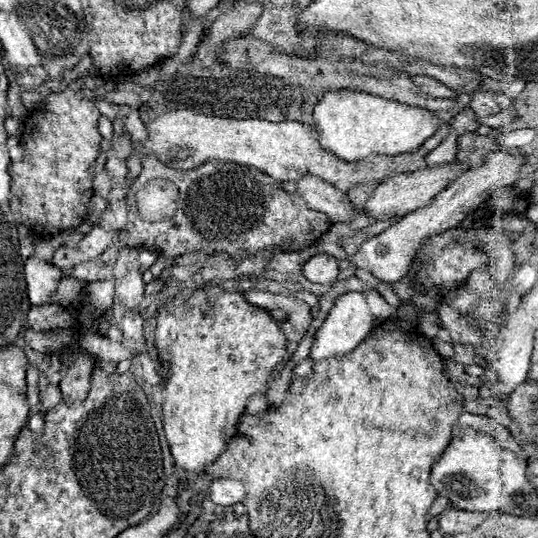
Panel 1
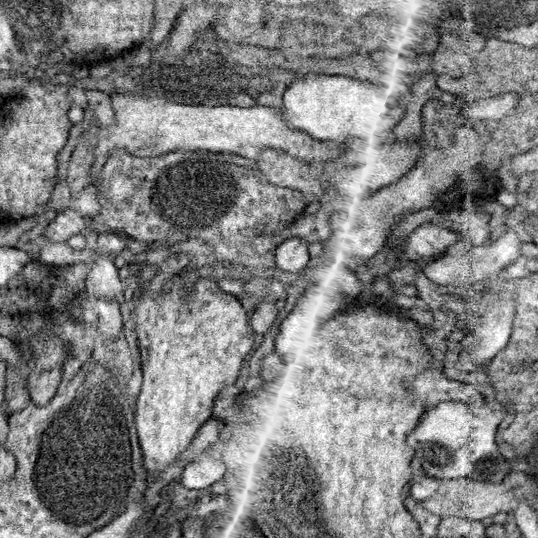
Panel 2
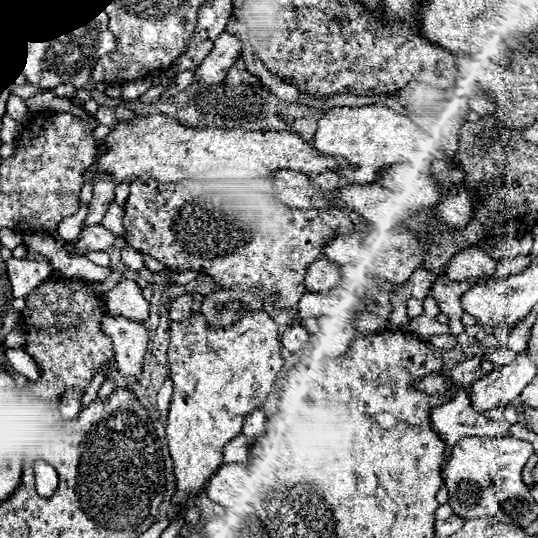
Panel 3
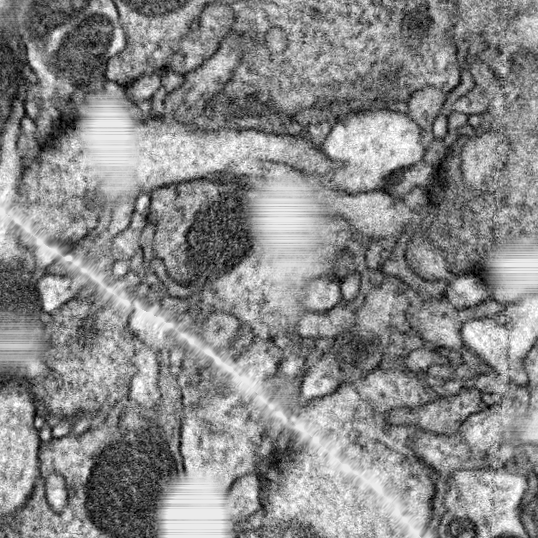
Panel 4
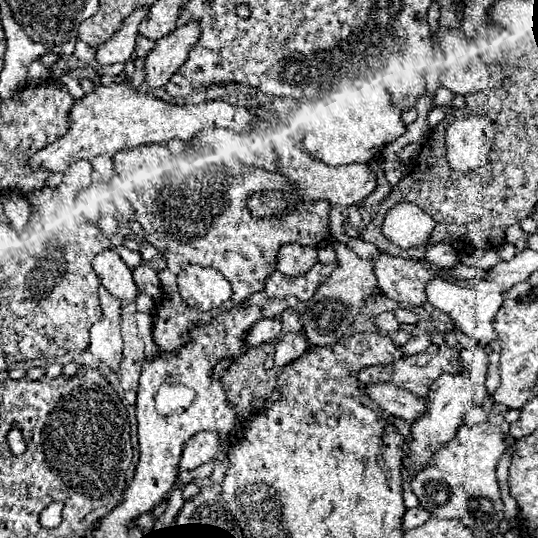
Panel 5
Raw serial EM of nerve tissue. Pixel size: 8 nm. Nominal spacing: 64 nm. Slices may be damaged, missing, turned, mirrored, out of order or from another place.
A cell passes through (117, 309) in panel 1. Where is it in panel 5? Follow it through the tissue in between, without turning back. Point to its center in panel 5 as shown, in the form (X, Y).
(106, 344)

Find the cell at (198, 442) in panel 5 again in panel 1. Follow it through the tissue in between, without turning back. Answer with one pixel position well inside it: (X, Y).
(224, 492)

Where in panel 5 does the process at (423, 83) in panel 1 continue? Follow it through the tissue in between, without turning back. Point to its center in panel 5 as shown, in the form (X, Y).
(404, 85)

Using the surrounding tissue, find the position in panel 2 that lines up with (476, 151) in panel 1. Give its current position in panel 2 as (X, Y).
(441, 125)

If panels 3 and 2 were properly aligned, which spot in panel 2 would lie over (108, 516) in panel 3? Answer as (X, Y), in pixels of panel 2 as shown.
(66, 508)

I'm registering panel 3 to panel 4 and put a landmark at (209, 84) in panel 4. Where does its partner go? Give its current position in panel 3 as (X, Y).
(202, 84)

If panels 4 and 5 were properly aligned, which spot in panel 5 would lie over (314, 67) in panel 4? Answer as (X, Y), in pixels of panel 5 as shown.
(277, 36)

